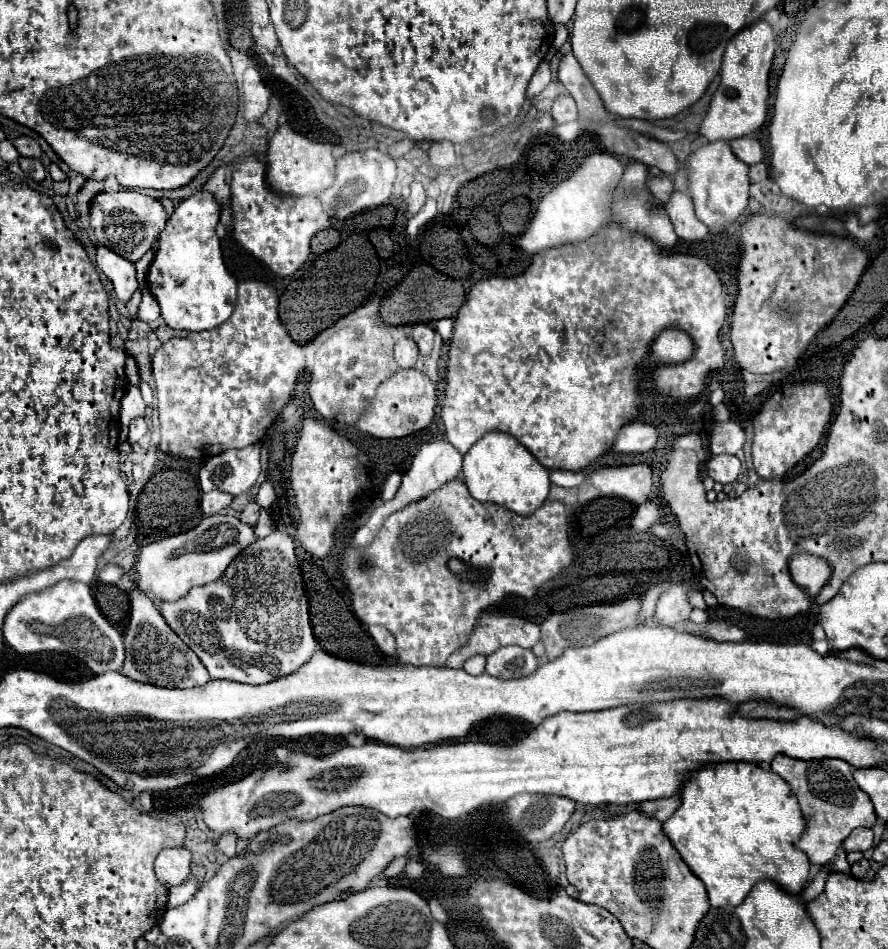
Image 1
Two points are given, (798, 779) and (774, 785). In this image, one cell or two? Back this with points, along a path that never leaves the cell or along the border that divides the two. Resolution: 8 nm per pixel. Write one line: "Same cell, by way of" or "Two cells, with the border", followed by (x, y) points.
Two cells, with the border (768, 766), (769, 769), (772, 769), (772, 772), (775, 772), (788, 782), (789, 787), (800, 803), (805, 819)

